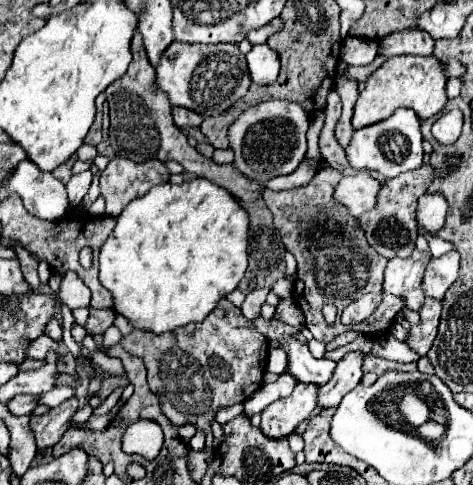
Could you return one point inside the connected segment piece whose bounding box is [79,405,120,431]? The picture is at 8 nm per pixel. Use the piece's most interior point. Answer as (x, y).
(99, 423)

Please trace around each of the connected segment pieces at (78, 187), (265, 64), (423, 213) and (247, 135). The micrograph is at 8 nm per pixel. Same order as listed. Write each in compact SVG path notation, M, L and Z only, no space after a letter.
M90 170L80 172L80 174L76 174L76 176L70 178L70 182L66 184L66 188L68 188L68 200L70 200L72 206L76 206L76 204L82 202L84 194L90 188L90 182L92 182L92 172Z
M268 44L252 46L252 50L246 54L246 60L248 60L250 78L254 84L268 86L276 82L280 60L278 60L278 54Z
M426 192L418 198L416 218L418 224L426 230L426 236L436 236L436 232L440 232L446 220L446 212L448 204L440 192Z
M268 100L246 108L228 128L230 146L236 154L236 168L260 184L266 184L270 178L294 172L306 156L306 130L308 116L304 116L304 110L296 102Z

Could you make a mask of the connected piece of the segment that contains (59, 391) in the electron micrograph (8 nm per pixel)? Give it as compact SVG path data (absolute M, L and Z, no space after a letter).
M55 386L52 390L40 396L39 405L54 408L73 397L74 394L75 390L71 386Z

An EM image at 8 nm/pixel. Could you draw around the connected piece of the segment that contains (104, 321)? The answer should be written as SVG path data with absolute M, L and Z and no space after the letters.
M90 308L90 316L88 316L88 322L86 322L88 334L102 334L110 326L112 316L114 316L114 312L110 312L110 310Z

